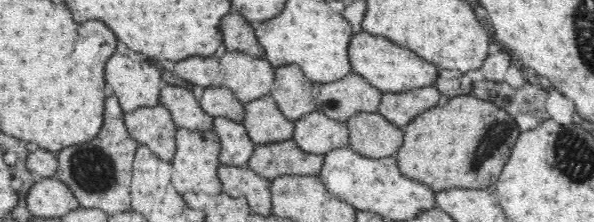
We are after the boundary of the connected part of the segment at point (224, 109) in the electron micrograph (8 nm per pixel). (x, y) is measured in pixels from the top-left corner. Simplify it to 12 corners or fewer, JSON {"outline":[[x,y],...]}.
{"outline":[[223,85],[205,87],[199,104],[205,113],[236,122],[245,106]]}

